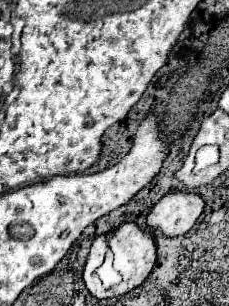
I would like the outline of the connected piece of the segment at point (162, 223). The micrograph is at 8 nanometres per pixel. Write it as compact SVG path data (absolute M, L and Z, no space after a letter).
M170 192L152 206L146 224L150 230L162 232L166 238L178 238L194 226L202 208L204 200L198 194Z

